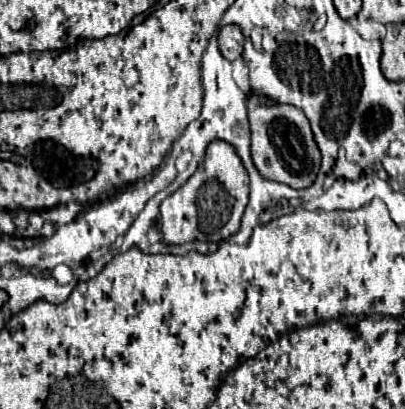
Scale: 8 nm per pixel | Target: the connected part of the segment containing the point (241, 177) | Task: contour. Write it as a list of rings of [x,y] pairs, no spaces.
[[[213,140],[205,158],[195,170],[195,174],[173,194],[161,202],[161,232],[163,242],[183,244],[191,240],[209,240],[219,242],[239,230],[243,210],[249,200],[249,176],[237,156],[237,150],[223,142]]]

